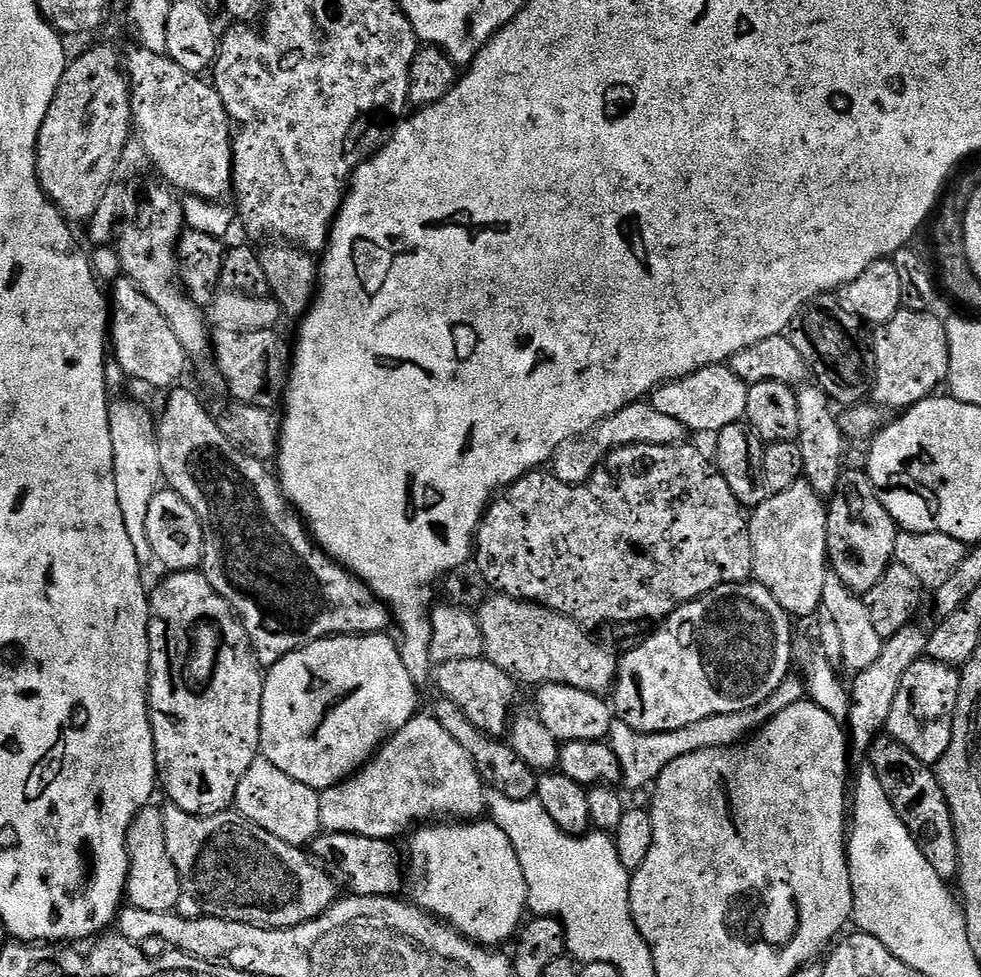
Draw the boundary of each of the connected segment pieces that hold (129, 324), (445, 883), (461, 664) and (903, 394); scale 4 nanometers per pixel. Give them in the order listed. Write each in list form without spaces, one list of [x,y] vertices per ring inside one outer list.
[[[126,274],[121,275],[110,292],[113,312],[110,316],[110,344],[114,348],[114,360],[123,373],[154,388],[171,389],[185,370],[188,359],[185,348],[174,334],[169,318],[156,306],[156,302],[146,296],[139,284]]]
[[[488,818],[479,822],[432,822],[417,827],[411,836],[413,854],[424,856],[424,881],[414,897],[417,905],[480,945],[496,946],[499,940],[511,941],[517,935],[526,916],[528,887],[510,838],[495,822]]]
[[[462,658],[461,661],[446,662],[444,665],[437,667],[434,672],[434,684],[440,687],[439,695],[446,700],[453,700],[482,730],[487,736],[497,738],[503,737],[509,731],[510,721],[513,719],[514,711],[512,707],[516,704],[516,687],[518,681],[515,676],[511,676],[494,662],[486,658]]]
[[[905,307],[890,322],[875,329],[872,345],[876,359],[876,383],[871,395],[877,405],[907,410],[912,405],[927,400],[948,378],[950,346],[945,321],[935,316],[935,311],[915,312]]]

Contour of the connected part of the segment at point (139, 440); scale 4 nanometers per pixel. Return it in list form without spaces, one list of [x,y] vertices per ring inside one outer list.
[[[122,400],[118,404],[113,403],[110,408],[112,414],[112,441],[116,443],[116,485],[120,495],[120,505],[124,511],[124,517],[128,520],[128,529],[132,535],[132,541],[136,547],[136,553],[141,562],[153,559],[150,538],[146,534],[146,514],[150,514],[150,502],[154,502],[156,493],[161,491],[165,483],[164,471],[162,470],[162,458],[158,454],[158,420],[148,413],[144,404],[136,400]]]

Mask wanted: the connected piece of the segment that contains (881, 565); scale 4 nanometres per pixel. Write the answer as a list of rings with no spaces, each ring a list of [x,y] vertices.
[[[845,471],[830,497],[828,510],[828,554],[831,571],[851,592],[869,592],[878,578],[893,563],[898,525],[882,506],[880,493],[872,485],[867,471]]]

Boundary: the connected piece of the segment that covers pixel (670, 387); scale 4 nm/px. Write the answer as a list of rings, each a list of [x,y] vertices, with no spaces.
[[[727,363],[706,366],[689,376],[672,380],[669,384],[661,384],[651,393],[650,403],[654,410],[678,418],[691,433],[721,432],[726,426],[739,424],[746,417],[746,400],[750,385],[734,372]]]

